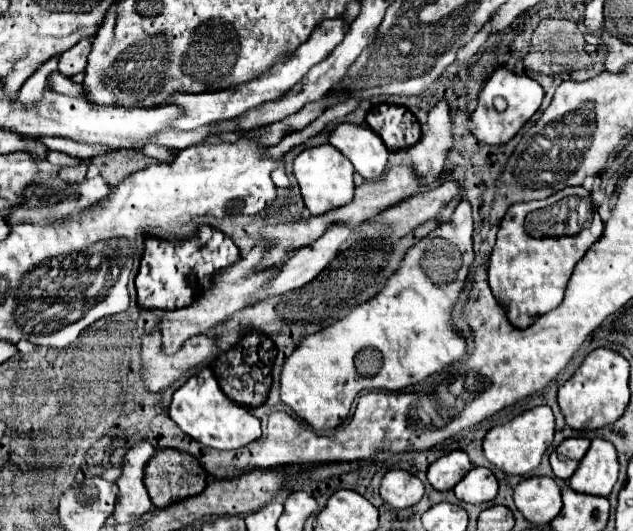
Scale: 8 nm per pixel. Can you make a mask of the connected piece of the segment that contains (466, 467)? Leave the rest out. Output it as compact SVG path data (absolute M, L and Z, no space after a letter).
M453 450L429 466L427 480L435 490L453 490L471 468L469 456L463 450Z

